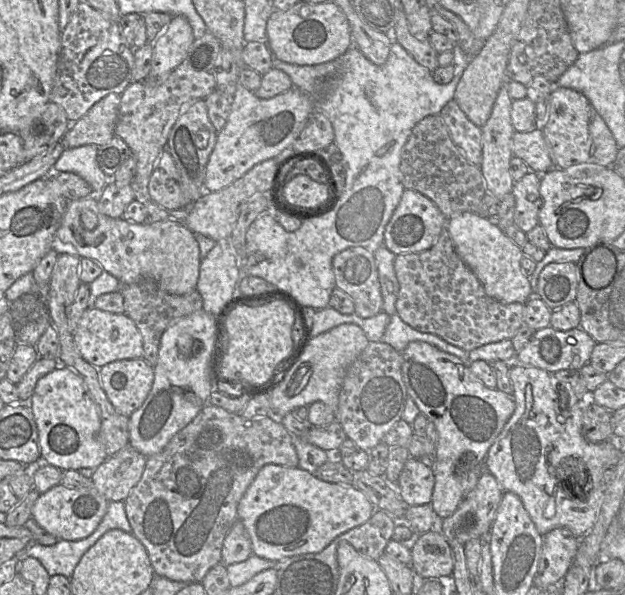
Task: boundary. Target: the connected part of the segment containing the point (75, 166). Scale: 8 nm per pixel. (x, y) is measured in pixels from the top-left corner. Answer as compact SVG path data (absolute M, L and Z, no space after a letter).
M84 145L65 149L53 166L53 172L70 172L84 179L93 194L99 194L113 178L107 177L99 168L97 146Z

